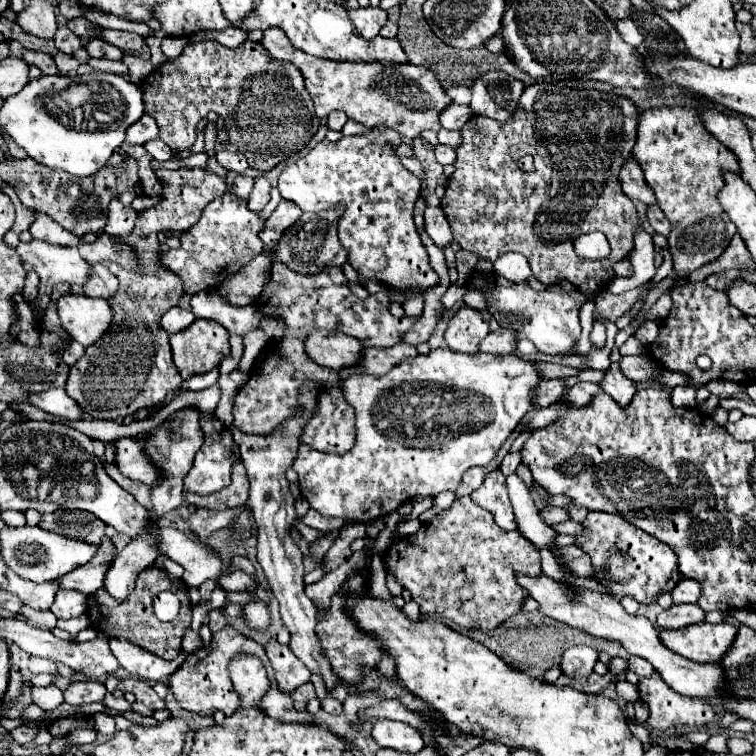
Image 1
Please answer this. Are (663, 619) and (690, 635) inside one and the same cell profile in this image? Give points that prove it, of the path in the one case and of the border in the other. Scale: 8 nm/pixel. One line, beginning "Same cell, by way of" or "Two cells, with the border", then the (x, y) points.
Two cells, with the border (660, 629), (680, 630), (685, 628), (685, 626), (699, 625), (701, 622), (706, 621)

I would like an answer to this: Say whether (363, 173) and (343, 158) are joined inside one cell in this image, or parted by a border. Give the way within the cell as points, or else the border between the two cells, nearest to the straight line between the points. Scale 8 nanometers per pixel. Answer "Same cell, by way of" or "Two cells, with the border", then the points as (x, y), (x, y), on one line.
Same cell, by way of (349, 165)

